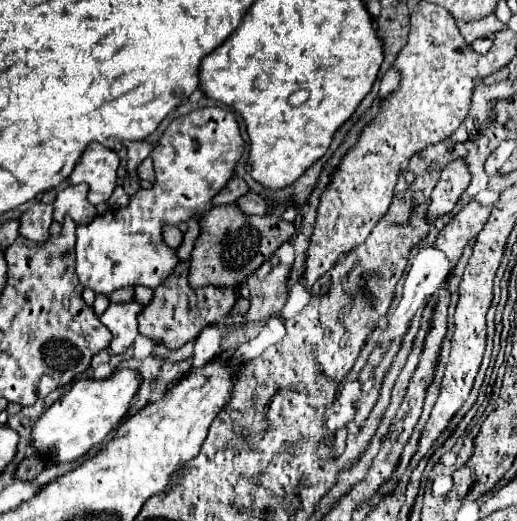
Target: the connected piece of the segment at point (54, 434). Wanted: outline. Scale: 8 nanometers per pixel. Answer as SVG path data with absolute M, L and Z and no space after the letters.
M130 368L114 370L108 378L84 378L78 380L60 400L56 400L34 424L32 444L36 450L48 458L56 458L58 462L72 462L90 448L100 444L128 414L132 396L138 392L142 384L142 374Z

